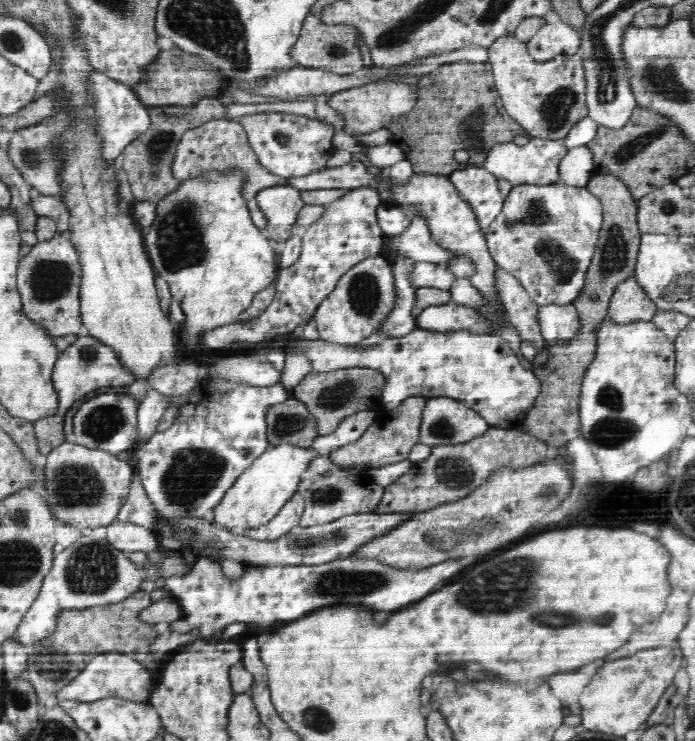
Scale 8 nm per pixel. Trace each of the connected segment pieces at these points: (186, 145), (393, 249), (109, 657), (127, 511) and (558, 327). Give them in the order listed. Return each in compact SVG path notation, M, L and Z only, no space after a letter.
M238 119L210 120L196 128L187 130L180 138L174 162L172 162L172 174L178 180L188 180L196 177L207 169L217 169L217 172L240 172L242 174L242 197L246 202L256 200L258 191L276 185L287 185L287 179L270 172L264 168L256 158L256 153L248 144L247 132Z
M422 213L413 216L406 232L394 238L391 236L385 238L384 249L386 253L392 253L398 257L408 257L416 262L432 262L439 265L440 262L456 262L458 257L432 239L428 219Z
M102 652L91 658L82 672L74 677L57 694L57 700L76 700L83 703L93 703L97 700L116 696L124 700L149 702L152 686L150 674L146 669L132 659L131 655L120 652Z
M134 470L130 494L117 514L116 520L131 522L155 530L158 512L142 486L138 470Z
M571 303L540 307L537 322L548 344L576 339L582 330L582 320Z

